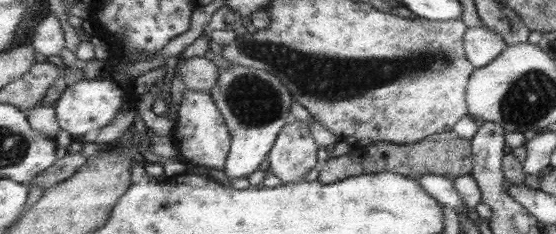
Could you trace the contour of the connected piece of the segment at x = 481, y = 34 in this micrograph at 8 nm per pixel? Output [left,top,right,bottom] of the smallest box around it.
[462,27,507,69]

